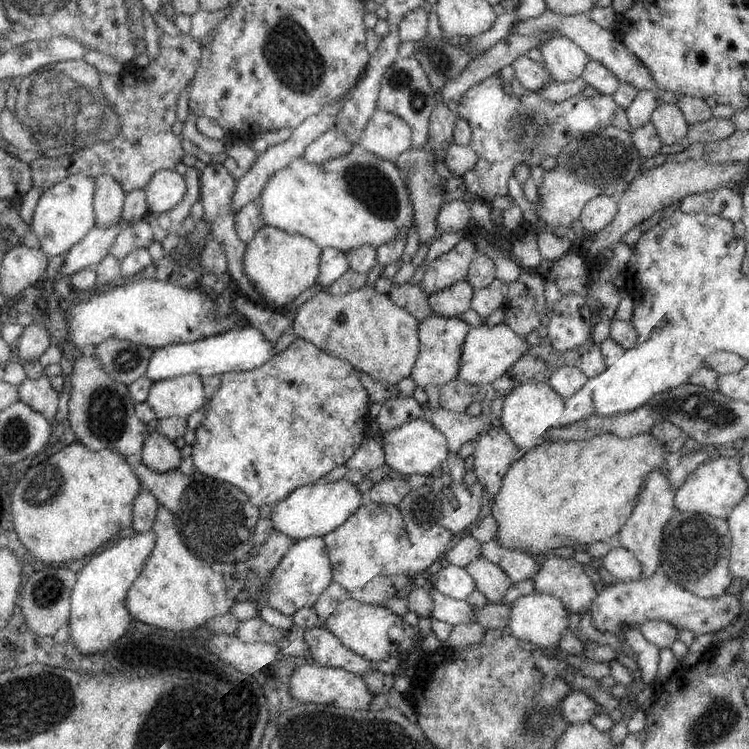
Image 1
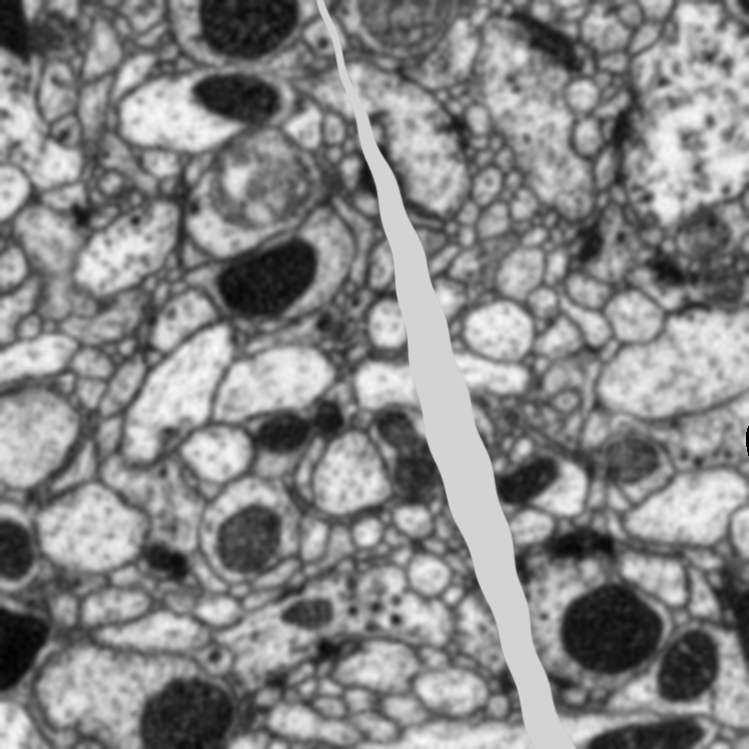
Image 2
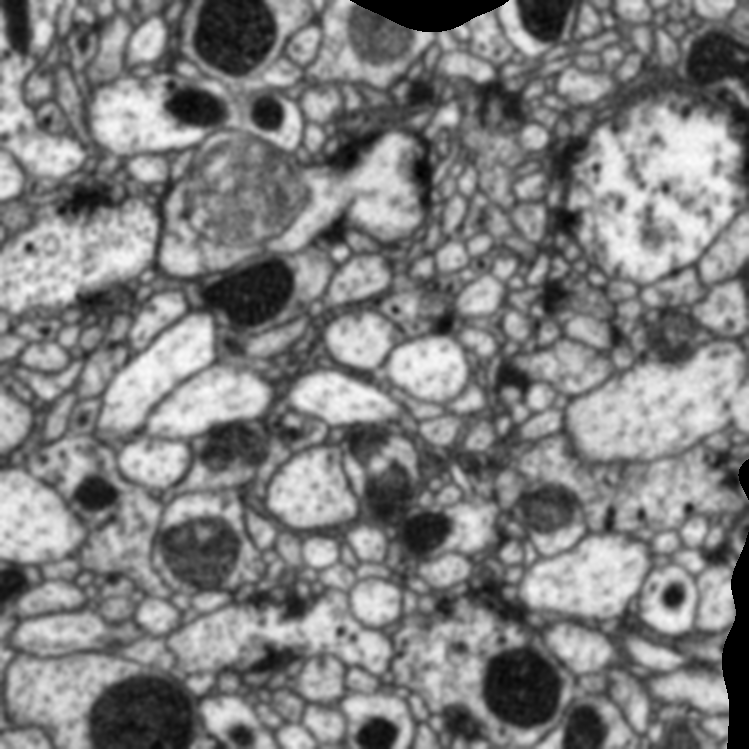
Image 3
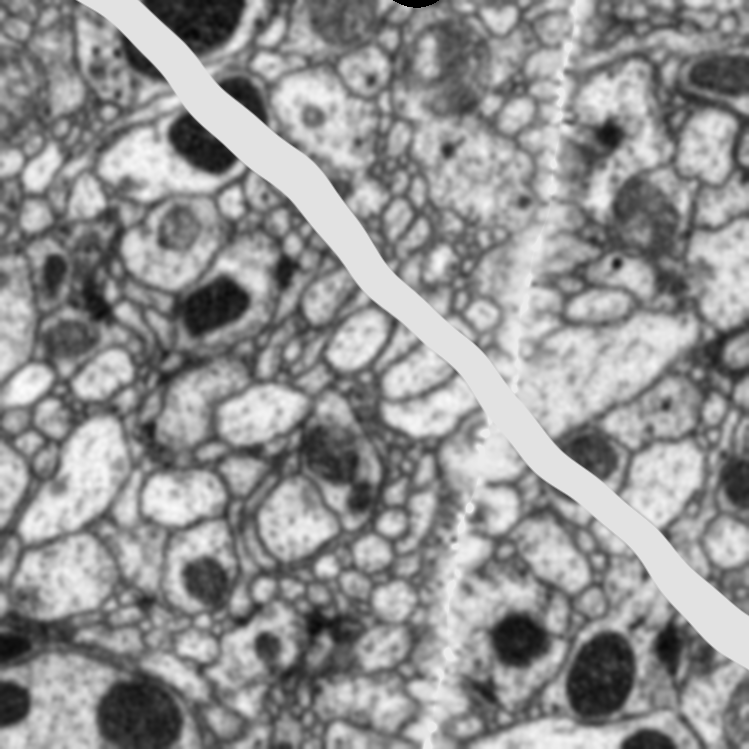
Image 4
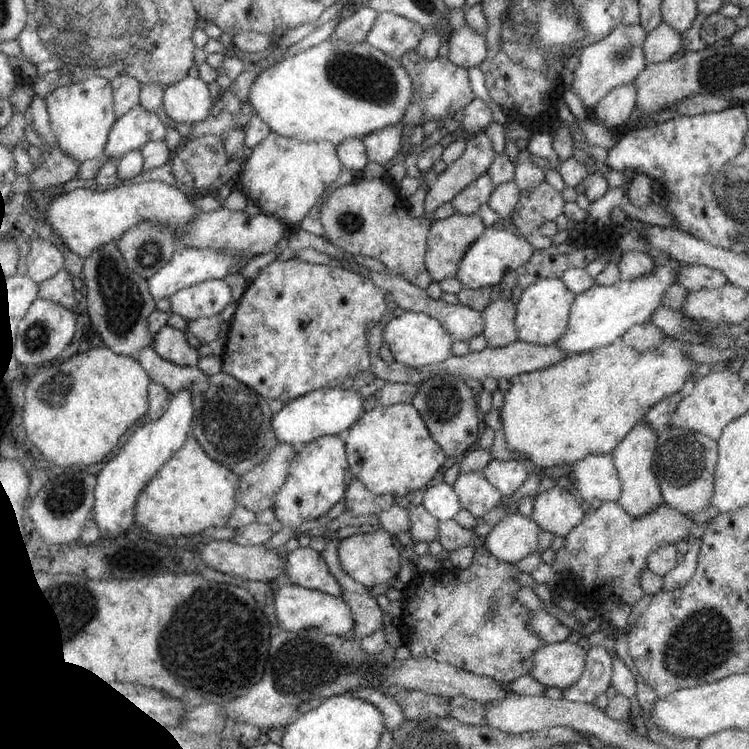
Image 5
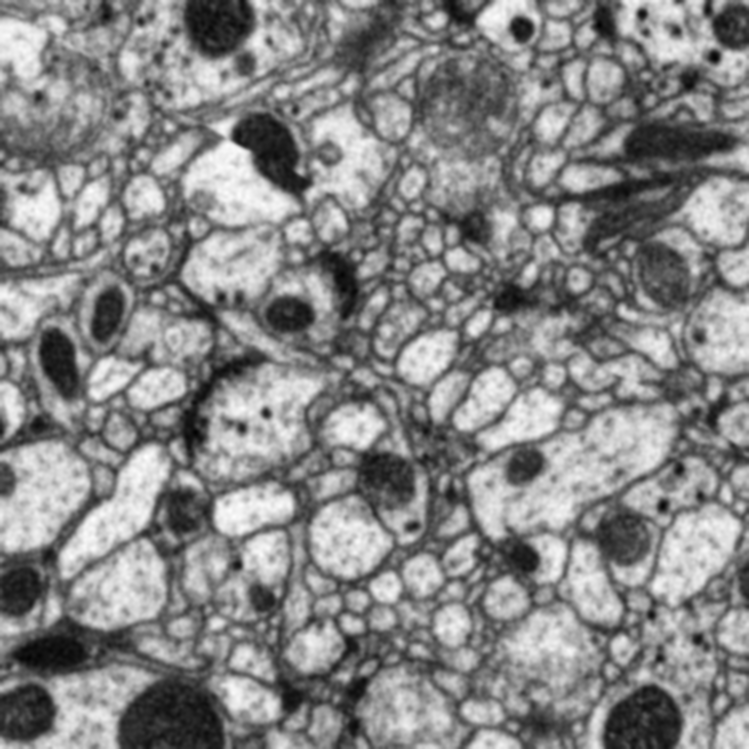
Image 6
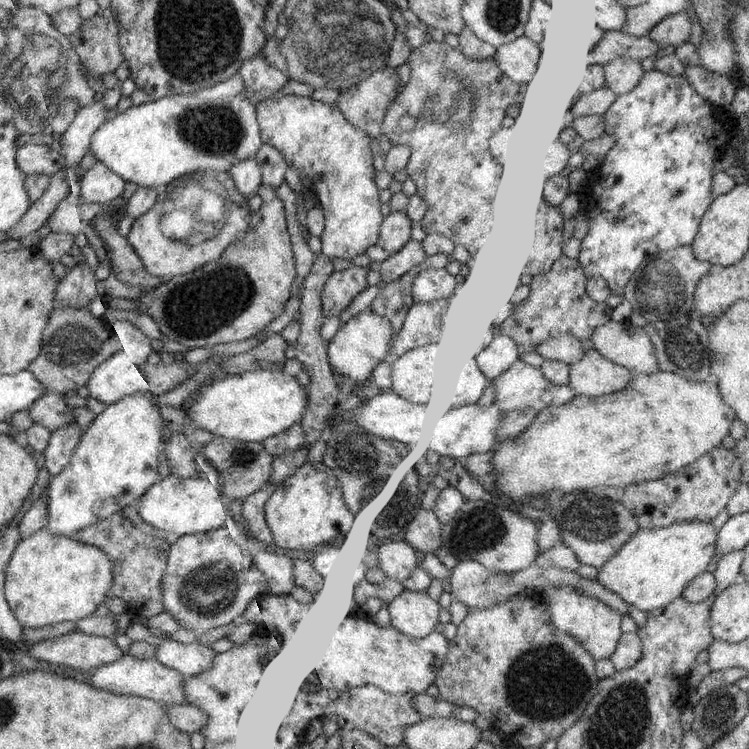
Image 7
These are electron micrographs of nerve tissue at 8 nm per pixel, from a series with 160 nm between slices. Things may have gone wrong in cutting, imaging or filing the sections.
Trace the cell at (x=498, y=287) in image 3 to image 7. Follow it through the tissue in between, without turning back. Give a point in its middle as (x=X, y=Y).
(x=425, y=323)

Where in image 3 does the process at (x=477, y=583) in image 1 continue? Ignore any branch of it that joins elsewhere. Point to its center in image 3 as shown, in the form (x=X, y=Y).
(x=369, y=543)

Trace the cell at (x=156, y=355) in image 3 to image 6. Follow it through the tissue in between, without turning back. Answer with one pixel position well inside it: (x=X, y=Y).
(x=142, y=483)

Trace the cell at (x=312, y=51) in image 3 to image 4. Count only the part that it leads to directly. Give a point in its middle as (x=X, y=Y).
(x=269, y=64)

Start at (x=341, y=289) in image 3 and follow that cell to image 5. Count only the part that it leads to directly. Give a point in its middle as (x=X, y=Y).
(x=449, y=239)

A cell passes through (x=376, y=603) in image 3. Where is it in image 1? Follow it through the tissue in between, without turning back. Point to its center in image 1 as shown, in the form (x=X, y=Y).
(x=539, y=618)

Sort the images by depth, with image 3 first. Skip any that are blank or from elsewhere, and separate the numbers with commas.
3, 2, 7, 4, 6, 5, 1

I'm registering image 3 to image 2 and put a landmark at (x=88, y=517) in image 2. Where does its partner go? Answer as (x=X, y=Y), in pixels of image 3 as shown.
(x=43, y=517)

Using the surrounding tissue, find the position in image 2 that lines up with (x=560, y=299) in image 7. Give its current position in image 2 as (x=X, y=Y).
(x=602, y=245)

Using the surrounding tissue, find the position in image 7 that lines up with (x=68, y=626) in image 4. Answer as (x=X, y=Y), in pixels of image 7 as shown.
(x=62, y=636)

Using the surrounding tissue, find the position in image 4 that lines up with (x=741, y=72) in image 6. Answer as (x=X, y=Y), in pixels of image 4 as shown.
(x=716, y=6)

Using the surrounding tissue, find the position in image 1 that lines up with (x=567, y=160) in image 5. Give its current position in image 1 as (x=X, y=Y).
(x=552, y=258)

